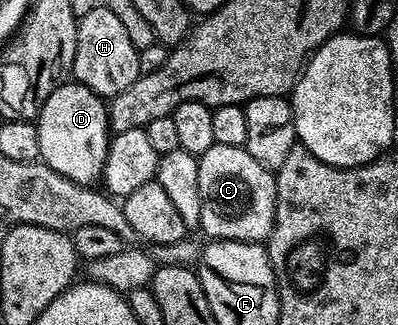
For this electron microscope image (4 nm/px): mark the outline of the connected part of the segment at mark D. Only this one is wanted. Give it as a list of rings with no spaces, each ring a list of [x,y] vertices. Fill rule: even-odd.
[[[67,80],[50,93],[36,125],[40,136],[38,157],[48,168],[81,186],[94,186],[101,179],[112,137],[108,106],[102,95],[79,82]]]

